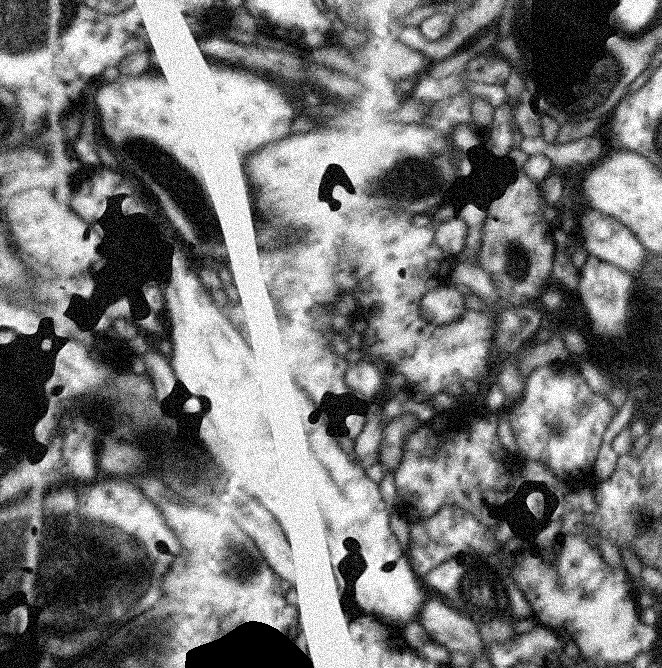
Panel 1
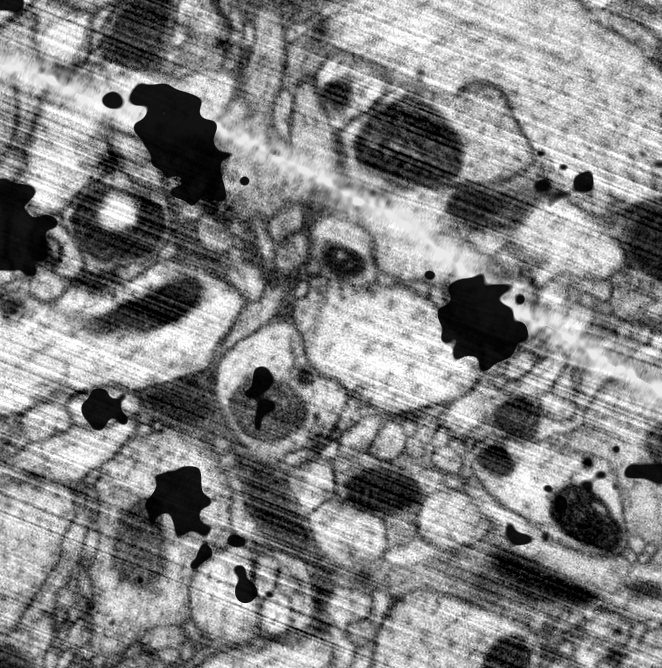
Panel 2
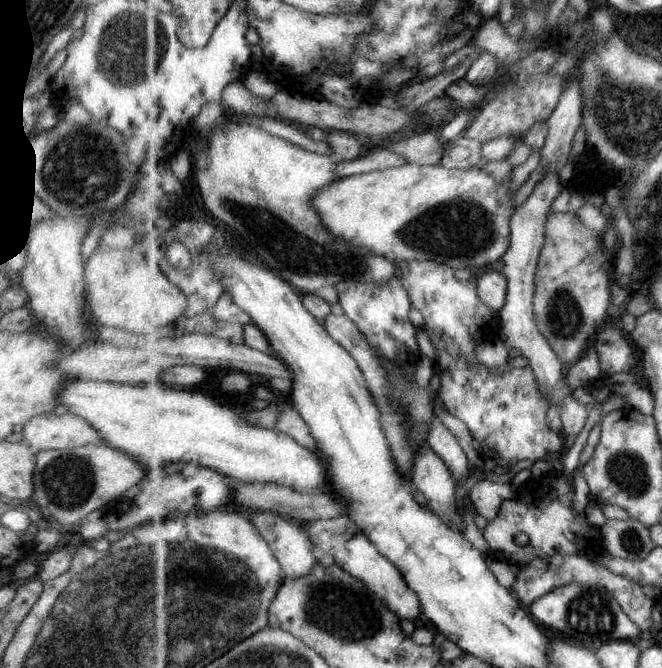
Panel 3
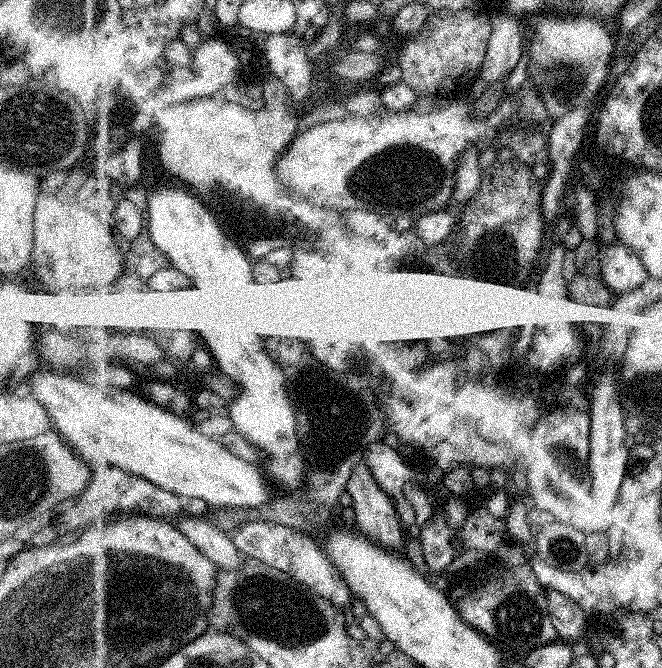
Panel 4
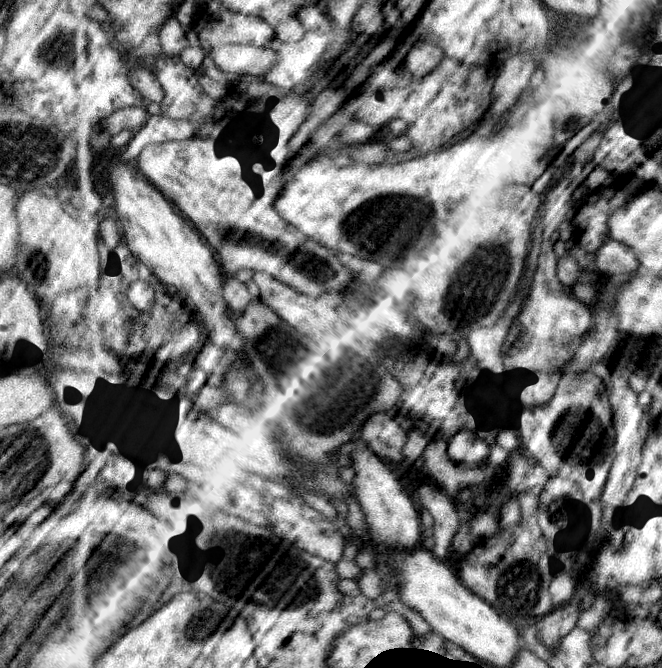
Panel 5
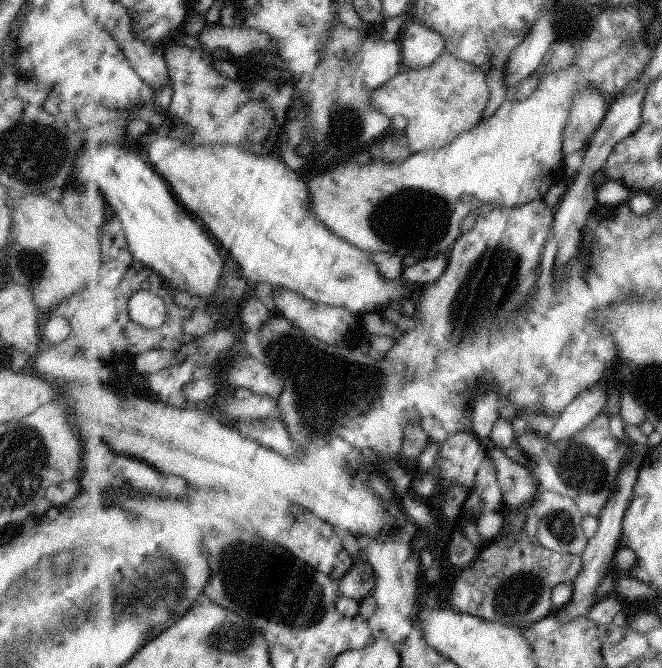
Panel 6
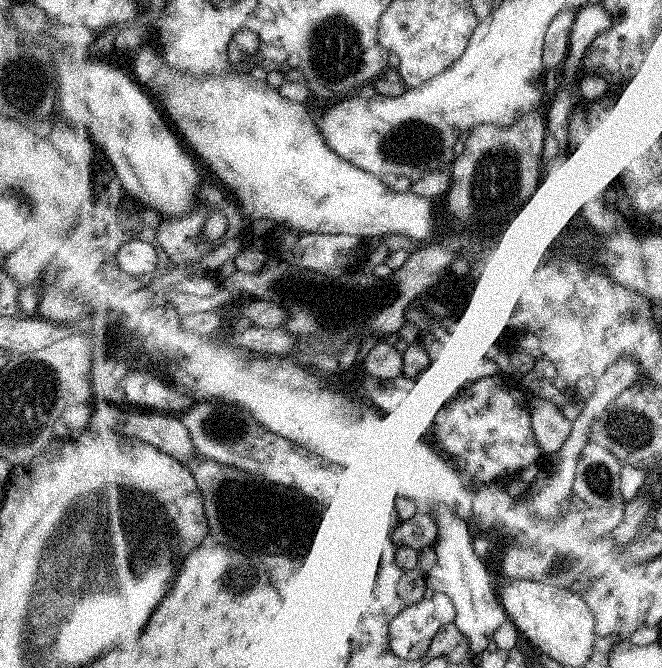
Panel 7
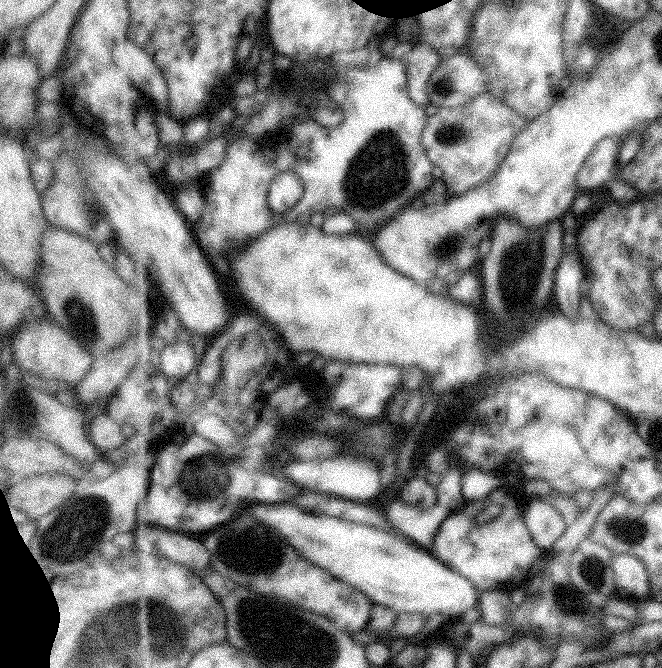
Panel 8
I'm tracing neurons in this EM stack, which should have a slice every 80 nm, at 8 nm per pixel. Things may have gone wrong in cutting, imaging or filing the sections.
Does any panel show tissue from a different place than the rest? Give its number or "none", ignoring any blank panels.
2

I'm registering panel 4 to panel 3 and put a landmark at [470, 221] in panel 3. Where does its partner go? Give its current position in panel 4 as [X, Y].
[411, 169]

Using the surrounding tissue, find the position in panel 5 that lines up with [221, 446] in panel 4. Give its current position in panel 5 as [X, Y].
[202, 414]

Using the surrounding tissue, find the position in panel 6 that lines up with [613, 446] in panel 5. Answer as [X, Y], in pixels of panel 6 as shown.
[611, 471]

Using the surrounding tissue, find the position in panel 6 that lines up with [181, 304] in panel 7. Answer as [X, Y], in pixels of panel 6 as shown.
[191, 367]

